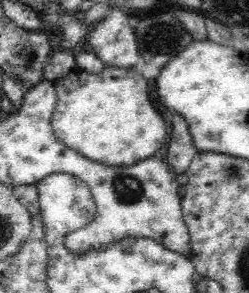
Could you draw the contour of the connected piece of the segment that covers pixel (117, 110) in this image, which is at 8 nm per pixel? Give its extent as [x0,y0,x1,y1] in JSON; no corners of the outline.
[51,65,167,165]

